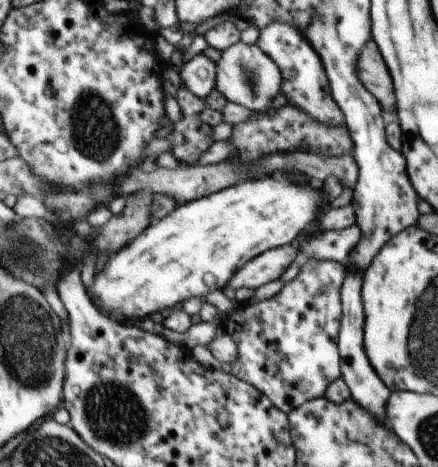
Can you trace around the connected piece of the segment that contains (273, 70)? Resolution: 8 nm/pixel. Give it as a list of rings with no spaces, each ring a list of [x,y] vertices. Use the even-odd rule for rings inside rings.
[[[240,40],[235,45],[229,46],[222,51],[220,60],[215,62],[215,88],[220,94],[223,94],[228,101],[236,102],[254,113],[265,111],[270,108],[270,104],[274,97],[281,92],[282,75],[279,66],[265,53],[260,50],[258,45],[249,45]]]

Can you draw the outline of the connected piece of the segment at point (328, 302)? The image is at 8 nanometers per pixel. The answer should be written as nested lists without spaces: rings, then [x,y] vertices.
[[[307,258],[300,274],[276,296],[254,303],[247,301],[226,317],[238,352],[231,362],[231,373],[256,387],[286,414],[306,401],[324,397],[330,384],[341,376],[337,340],[345,273],[343,263]]]

